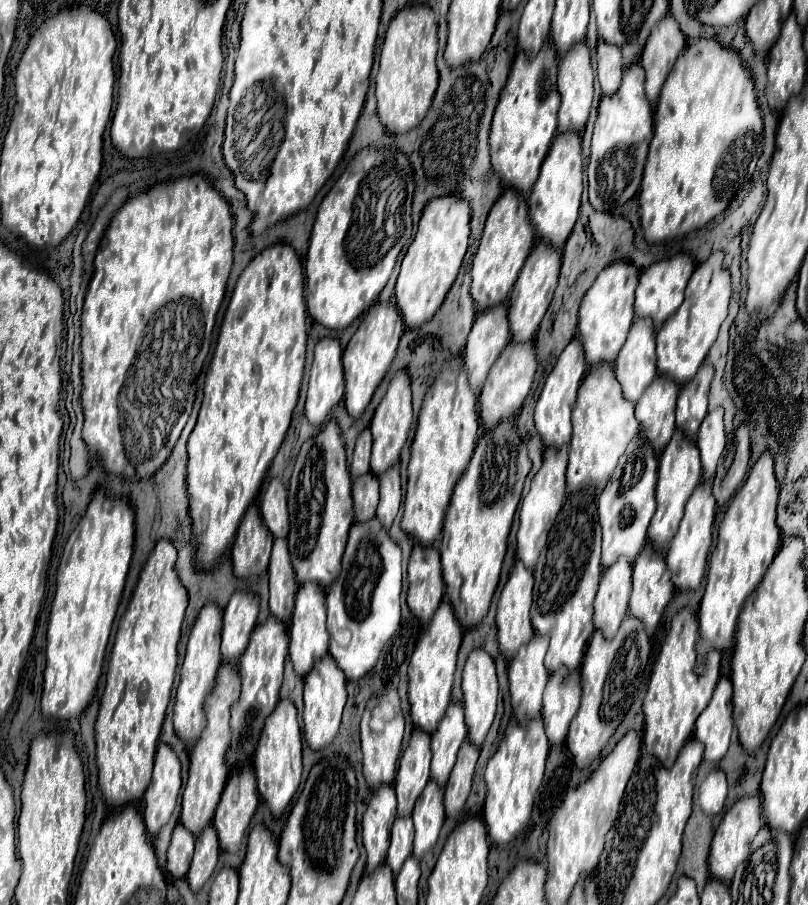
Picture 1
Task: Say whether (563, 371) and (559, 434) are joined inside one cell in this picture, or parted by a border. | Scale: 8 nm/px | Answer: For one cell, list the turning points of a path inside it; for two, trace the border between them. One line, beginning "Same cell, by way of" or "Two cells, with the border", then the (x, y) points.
Same cell, by way of (563, 387), (553, 414), (562, 425), (560, 434)

